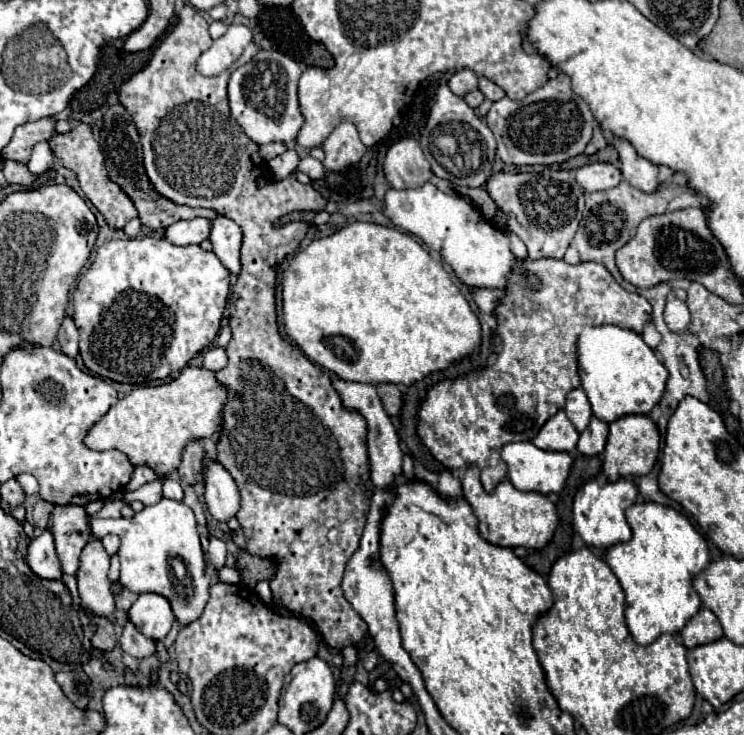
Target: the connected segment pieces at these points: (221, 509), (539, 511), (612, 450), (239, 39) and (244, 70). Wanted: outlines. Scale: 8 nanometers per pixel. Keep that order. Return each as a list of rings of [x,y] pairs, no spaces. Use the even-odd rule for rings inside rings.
[[[214,462],[206,468],[204,482],[206,482],[204,496],[210,514],[218,522],[228,522],[232,516],[236,516],[240,508],[240,494],[234,478],[218,462]]]
[[[476,466],[466,468],[466,474],[462,478],[462,492],[478,518],[482,538],[488,540],[490,544],[496,544],[502,548],[524,546],[524,548],[540,550],[552,540],[554,530],[558,526],[558,514],[556,514],[556,506],[544,494],[520,492],[508,480],[500,482],[494,492],[486,494]]]
[[[624,416],[610,424],[610,434],[606,440],[606,448],[602,454],[602,468],[608,482],[614,482],[614,478],[634,478],[648,474],[656,460],[658,460],[658,446],[660,436],[654,426],[654,422],[648,416]]]
[[[230,24],[228,32],[222,38],[214,40],[212,46],[200,56],[196,69],[204,76],[218,76],[240,58],[250,40],[252,30],[248,26]]]
[[[260,50],[248,64],[236,68],[228,82],[228,100],[230,112],[236,122],[242,126],[246,136],[256,144],[282,142],[288,144],[296,138],[298,130],[304,124],[296,88],[302,68],[282,52],[264,52]]]

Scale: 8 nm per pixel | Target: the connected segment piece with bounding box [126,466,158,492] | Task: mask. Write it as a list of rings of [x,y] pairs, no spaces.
[[[138,466],[136,470],[134,470],[134,476],[132,476],[132,480],[126,484],[126,490],[128,492],[132,492],[132,490],[136,490],[136,488],[140,488],[142,484],[146,484],[146,482],[154,482],[158,476],[154,474],[154,470],[152,468],[148,468],[148,466]]]

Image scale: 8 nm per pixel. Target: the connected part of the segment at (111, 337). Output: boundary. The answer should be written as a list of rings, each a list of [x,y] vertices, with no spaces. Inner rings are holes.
[[[156,236],[130,238],[130,240],[116,238],[116,240],[106,242],[104,246],[100,246],[96,250],[92,266],[86,270],[86,274],[80,276],[74,296],[72,296],[72,304],[74,304],[72,318],[80,330],[80,356],[84,360],[84,366],[102,378],[110,378],[114,382],[126,382],[126,384],[148,384],[152,380],[164,380],[170,374],[180,372],[198,352],[212,346],[212,342],[220,330],[220,320],[224,314],[228,292],[230,292],[230,272],[224,268],[224,264],[218,260],[218,256],[214,252],[204,252],[196,244],[194,246],[174,246],[166,238],[156,238]]]

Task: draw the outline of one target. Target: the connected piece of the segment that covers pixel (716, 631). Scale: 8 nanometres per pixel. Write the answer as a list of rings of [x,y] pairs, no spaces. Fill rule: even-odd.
[[[700,608],[700,612],[694,618],[690,618],[688,624],[682,628],[680,636],[686,648],[694,648],[694,646],[708,644],[722,638],[724,630],[718,618],[708,608]]]

